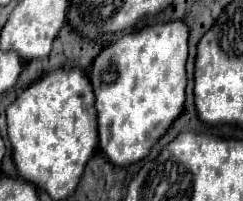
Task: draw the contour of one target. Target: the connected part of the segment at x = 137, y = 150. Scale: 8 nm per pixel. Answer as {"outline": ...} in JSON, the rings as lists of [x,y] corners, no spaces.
{"outline":[[[168,21],[162,25],[148,25],[136,33],[126,33],[106,45],[92,63],[90,83],[96,95],[100,149],[114,165],[130,165],[144,159],[150,147],[166,133],[172,121],[182,113],[186,99],[186,59],[188,59],[190,29],[184,21]]]}

